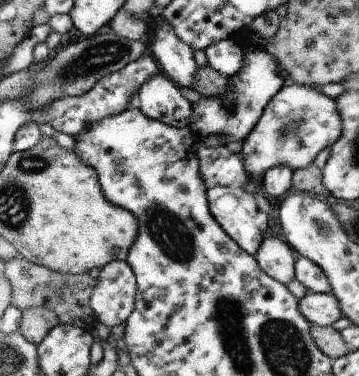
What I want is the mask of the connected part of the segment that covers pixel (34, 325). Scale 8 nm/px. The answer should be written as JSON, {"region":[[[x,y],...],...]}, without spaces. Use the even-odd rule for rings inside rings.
{"region":[[[32,307],[23,311],[17,329],[38,346],[48,332],[59,323],[58,315],[53,310],[46,307]]]}

